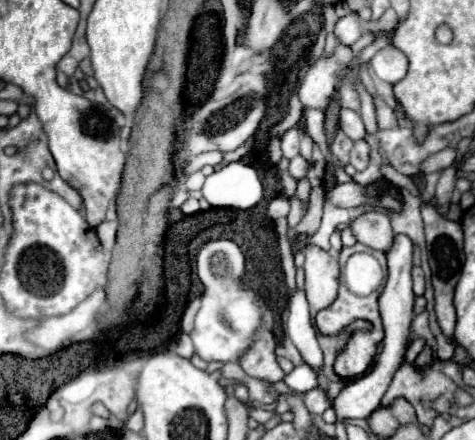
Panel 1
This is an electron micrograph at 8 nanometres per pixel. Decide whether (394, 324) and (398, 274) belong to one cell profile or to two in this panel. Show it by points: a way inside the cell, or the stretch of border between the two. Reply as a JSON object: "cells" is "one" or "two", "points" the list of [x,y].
{"cells":"one","points":[[393,298]]}

